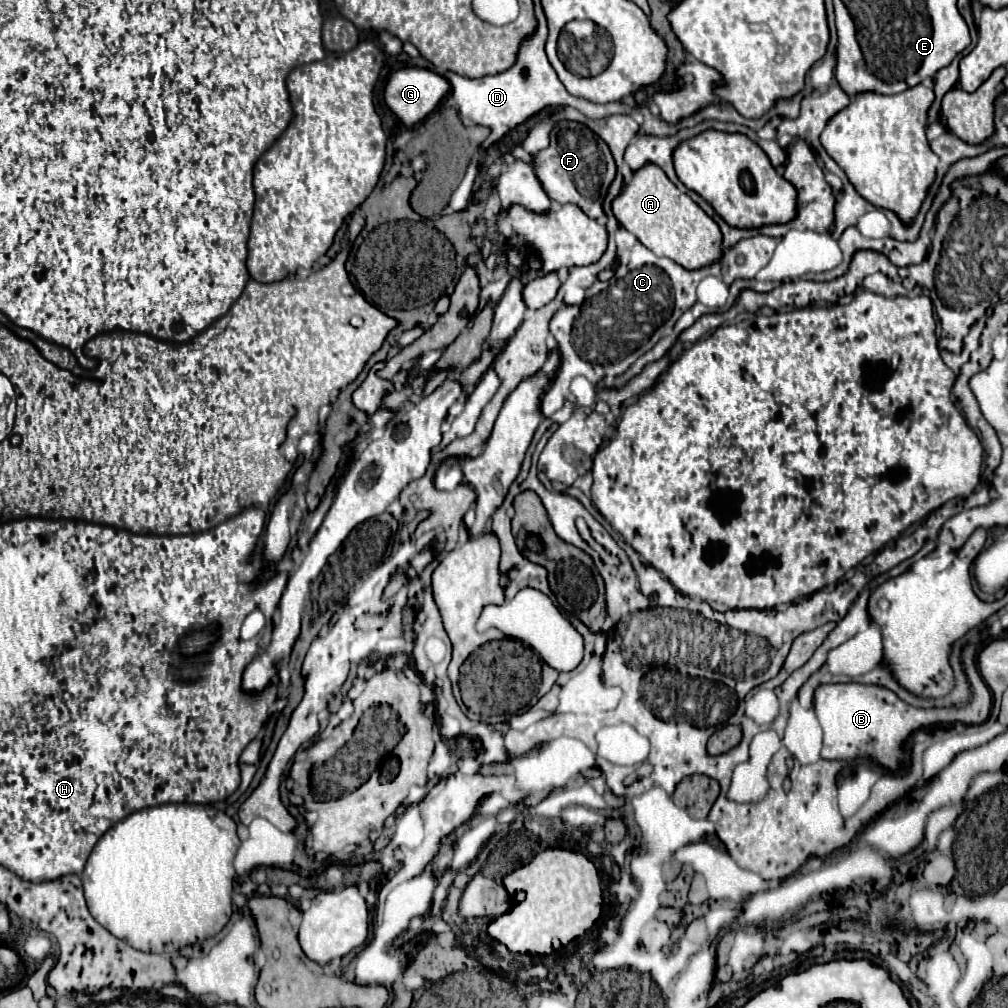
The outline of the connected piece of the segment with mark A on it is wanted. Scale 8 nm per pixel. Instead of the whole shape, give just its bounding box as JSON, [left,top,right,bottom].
[613,164,723,270]

